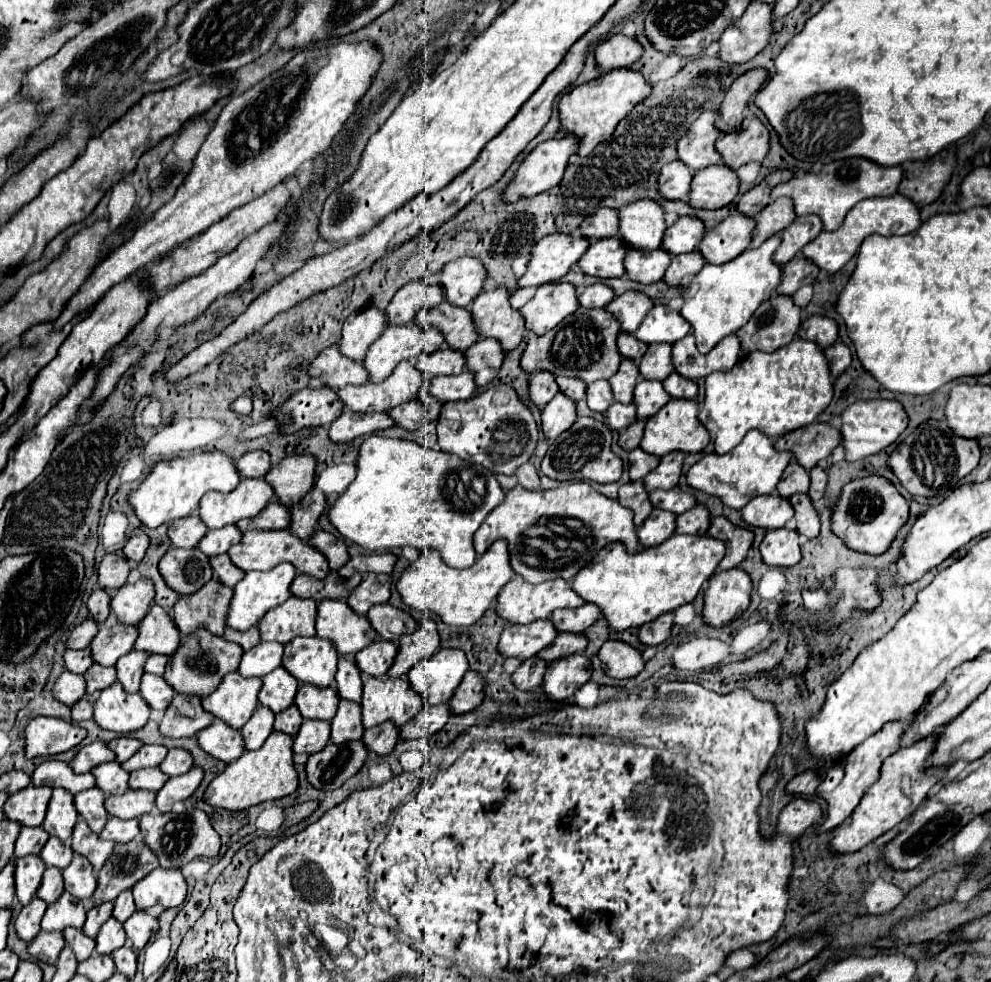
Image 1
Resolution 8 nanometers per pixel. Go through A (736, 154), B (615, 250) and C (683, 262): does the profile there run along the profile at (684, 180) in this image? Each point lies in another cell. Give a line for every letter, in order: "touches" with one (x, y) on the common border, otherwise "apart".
A: apart
B: apart
C: apart

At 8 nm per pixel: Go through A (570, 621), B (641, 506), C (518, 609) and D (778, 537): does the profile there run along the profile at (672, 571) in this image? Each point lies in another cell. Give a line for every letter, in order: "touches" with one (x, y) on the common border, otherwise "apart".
A: touches (596, 606)
B: apart
C: touches (575, 592)
D: apart

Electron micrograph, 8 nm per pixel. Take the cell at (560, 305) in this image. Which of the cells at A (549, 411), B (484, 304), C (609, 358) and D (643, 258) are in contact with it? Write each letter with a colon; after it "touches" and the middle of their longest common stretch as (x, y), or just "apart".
A: apart
B: touches (522, 318)
C: touches (555, 326)
D: apart

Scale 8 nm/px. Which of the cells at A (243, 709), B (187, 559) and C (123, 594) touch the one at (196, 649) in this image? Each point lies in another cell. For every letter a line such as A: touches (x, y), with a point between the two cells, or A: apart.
A: touches (219, 684)
B: apart
C: apart

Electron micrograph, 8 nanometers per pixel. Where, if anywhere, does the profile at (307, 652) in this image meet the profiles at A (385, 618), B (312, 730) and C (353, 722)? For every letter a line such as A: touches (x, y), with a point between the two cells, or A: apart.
A: apart
B: apart
C: apart

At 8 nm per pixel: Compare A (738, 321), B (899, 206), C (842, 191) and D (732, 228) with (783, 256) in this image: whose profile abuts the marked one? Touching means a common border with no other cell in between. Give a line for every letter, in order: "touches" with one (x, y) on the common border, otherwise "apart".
A: touches (775, 250)
B: touches (810, 241)
C: touches (814, 214)
D: apart

